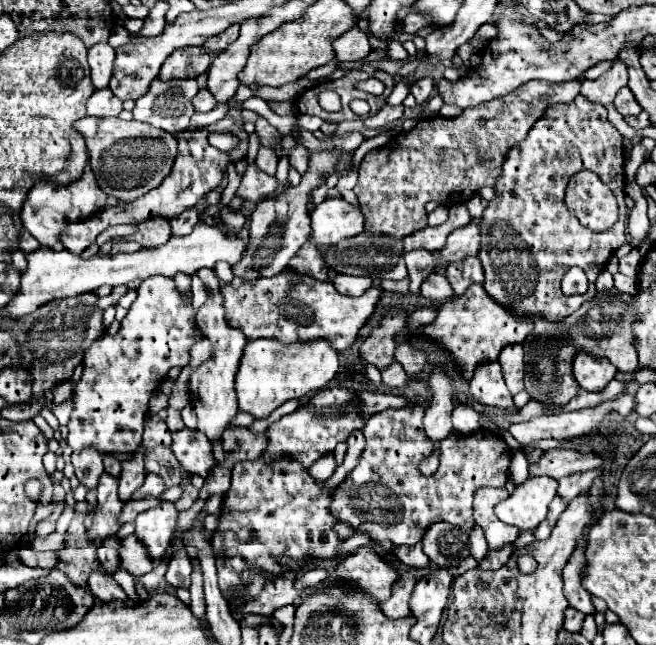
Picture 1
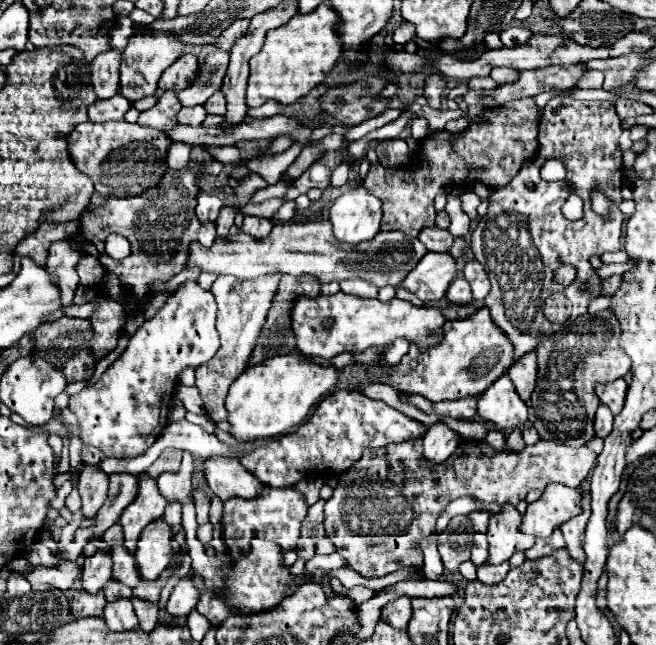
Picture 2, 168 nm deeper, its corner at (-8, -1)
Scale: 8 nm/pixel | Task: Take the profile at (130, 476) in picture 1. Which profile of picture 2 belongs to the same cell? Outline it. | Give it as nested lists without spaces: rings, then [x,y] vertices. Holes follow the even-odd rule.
[[[141,473],[137,479],[137,497],[129,507],[125,507],[119,519],[125,533],[125,547],[129,547],[133,553],[143,527],[147,527],[153,519],[159,519],[168,504],[157,491],[157,483],[149,473]]]

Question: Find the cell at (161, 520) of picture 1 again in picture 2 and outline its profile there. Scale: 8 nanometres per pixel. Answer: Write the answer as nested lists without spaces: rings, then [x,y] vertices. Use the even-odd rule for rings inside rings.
[[[159,517],[143,529],[137,543],[135,559],[141,571],[141,577],[149,581],[157,579],[161,571],[169,565],[171,555],[173,555],[171,525],[163,517]]]

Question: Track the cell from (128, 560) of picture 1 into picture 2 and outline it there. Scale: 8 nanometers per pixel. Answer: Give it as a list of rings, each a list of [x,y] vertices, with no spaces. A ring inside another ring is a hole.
[[[115,545],[111,555],[113,555],[113,579],[121,579],[121,583],[135,589],[137,583],[141,581],[141,573],[135,563],[135,555],[129,553],[127,547],[123,545]]]

